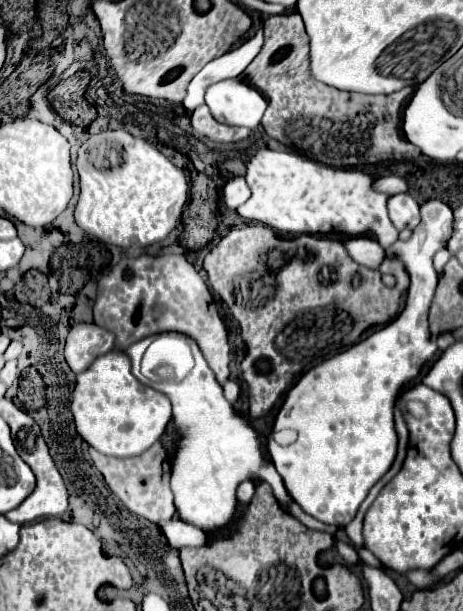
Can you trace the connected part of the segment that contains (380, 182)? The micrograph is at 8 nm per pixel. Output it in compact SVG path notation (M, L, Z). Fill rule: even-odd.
M387 175L387 177L381 177L381 179L377 179L375 187L377 187L377 191L381 191L381 193L387 193L387 195L405 193L405 191L409 189L407 181L405 181L403 177L399 177L399 175Z

